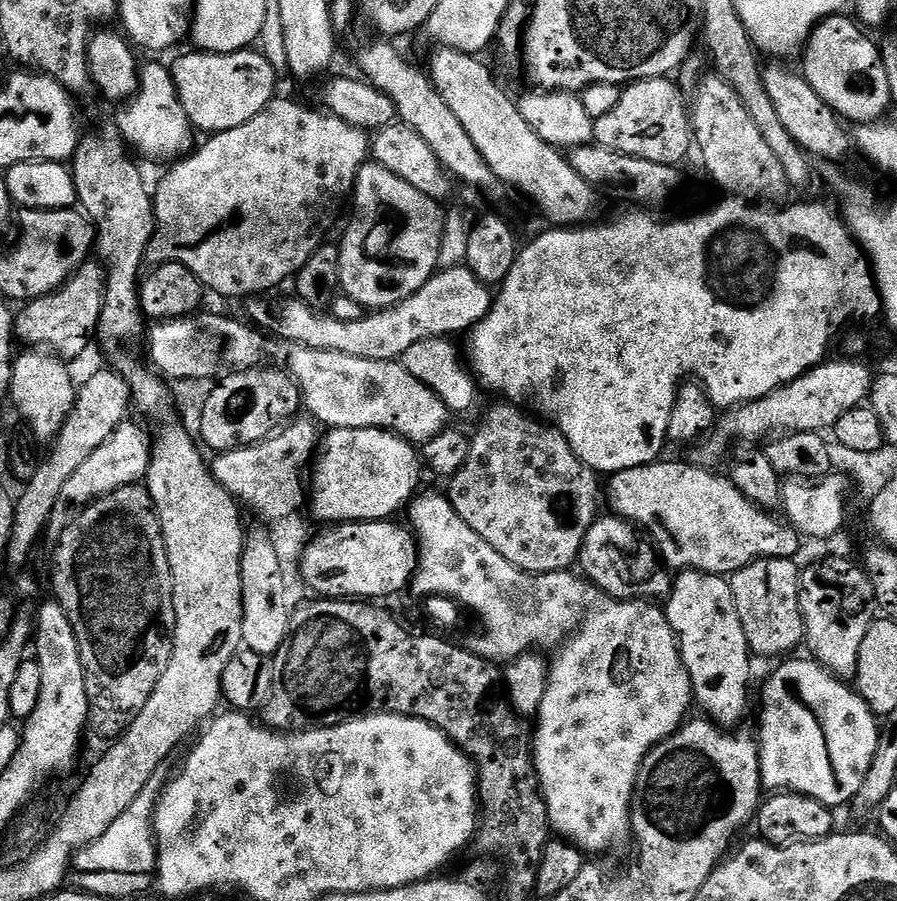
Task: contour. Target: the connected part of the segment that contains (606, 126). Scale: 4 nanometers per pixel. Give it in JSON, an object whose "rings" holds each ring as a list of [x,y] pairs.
{"rings":[[[663,76],[649,80],[633,80],[621,91],[618,106],[595,120],[595,143],[610,150],[618,150],[622,154],[630,154],[634,158],[683,165],[688,151],[693,151],[694,148],[692,121],[686,100],[680,97],[681,89],[670,81],[671,79]]]}

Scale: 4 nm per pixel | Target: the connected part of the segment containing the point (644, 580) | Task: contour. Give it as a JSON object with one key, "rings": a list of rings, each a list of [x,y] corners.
{"rings":[[[614,514],[607,515],[594,520],[583,538],[578,566],[582,568],[585,579],[617,600],[660,600],[667,597],[671,592],[671,575],[656,562],[655,553],[638,542],[641,531],[628,520]]]}

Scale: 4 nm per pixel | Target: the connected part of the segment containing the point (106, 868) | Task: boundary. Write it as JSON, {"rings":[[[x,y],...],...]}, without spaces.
{"rings":[[[160,765],[150,776],[146,786],[134,802],[124,810],[119,818],[110,824],[102,838],[96,839],[82,847],[73,856],[73,867],[77,873],[121,872],[123,874],[149,874],[156,868],[156,836],[152,828],[152,818],[155,812],[157,798],[170,779],[167,765]]]}

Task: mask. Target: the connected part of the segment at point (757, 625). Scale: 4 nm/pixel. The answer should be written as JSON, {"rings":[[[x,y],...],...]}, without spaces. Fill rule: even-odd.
{"rings":[[[774,558],[773,560],[753,560],[752,563],[732,573],[730,577],[730,583],[732,585],[732,593],[734,594],[734,602],[738,606],[738,618],[742,618],[742,631],[746,633],[746,642],[749,648],[752,649],[753,653],[757,657],[760,656],[780,656],[776,658],[784,658],[792,652],[796,647],[805,643],[804,638],[804,619],[802,618],[802,610],[800,609],[800,573],[801,569],[796,568],[797,561],[795,559],[783,560],[782,558]]]}

